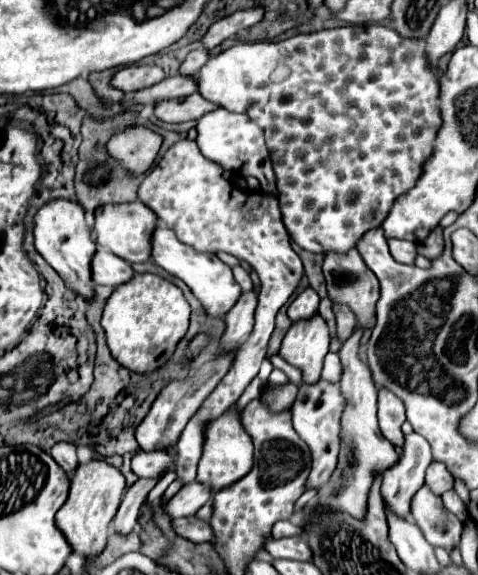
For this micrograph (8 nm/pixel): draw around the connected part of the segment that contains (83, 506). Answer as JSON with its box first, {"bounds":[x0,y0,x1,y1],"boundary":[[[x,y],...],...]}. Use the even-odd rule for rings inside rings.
{"bounds":[56,459,126,557],"boundary":[[[92,459],[76,467],[76,473],[70,481],[70,495],[56,515],[58,521],[56,525],[62,527],[60,531],[72,543],[72,549],[76,553],[82,553],[84,557],[94,557],[106,547],[108,525],[120,507],[124,493],[126,493],[126,479],[114,465],[102,459]]]}

